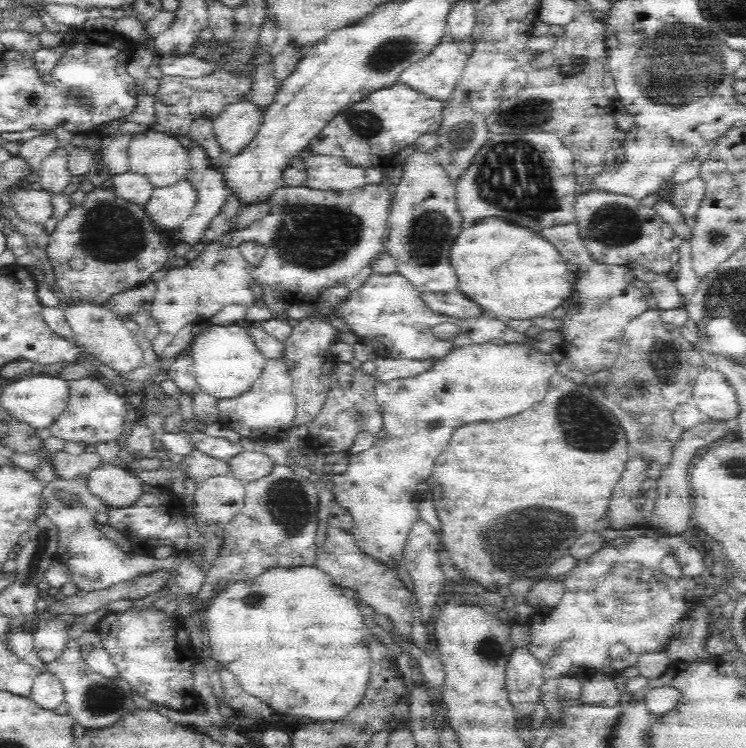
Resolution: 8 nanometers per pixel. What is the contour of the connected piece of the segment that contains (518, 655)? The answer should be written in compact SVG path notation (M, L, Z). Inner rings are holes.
M515 647L506 668L506 688L509 701L517 713L518 722L531 718L536 704L541 702L542 664L528 647Z

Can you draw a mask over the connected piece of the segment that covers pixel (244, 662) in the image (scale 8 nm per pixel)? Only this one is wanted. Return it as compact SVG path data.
M312 565L274 567L256 578L229 583L220 594L213 596L199 617L203 622L207 654L224 670L230 670L250 696L260 698L285 716L304 716L314 721L340 720L362 702L374 664L368 654L368 629L358 610L358 601L346 598L342 586L326 571Z

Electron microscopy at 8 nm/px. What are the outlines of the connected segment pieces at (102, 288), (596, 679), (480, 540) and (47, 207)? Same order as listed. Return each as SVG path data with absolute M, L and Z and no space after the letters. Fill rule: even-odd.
M95 186L86 194L80 206L71 207L70 212L49 234L46 247L47 258L51 262L55 282L64 294L64 300L70 298L90 298L93 302L107 303L115 294L150 281L150 276L158 270L167 269L174 257L173 242L164 237L164 233L155 228L153 220L145 213L145 207L118 197L112 190Z
M602 673L588 674L584 676L581 688L581 704L616 706L620 694L612 677Z
M560 372L553 374L549 386L544 400L534 404L530 410L522 414L504 418L500 422L476 422L472 426L458 428L454 438L450 440L450 446L444 450L442 456L438 456L434 474L428 478L428 484L432 486L436 512L442 524L442 542L444 542L442 550L445 549L448 552L452 564L462 572L464 578L478 582L482 588L492 588L492 584L508 586L512 580L534 578L540 574L545 576L549 566L562 555L560 550L562 553L568 552L578 536L590 530L599 529L598 522L606 518L614 487L629 460L631 450L628 447L624 429L620 427L619 421L612 412L602 402L596 400L590 389L586 386L576 386L572 380L564 377Z
M40 188L19 189L12 195L12 208L22 220L42 226L52 214L51 194Z

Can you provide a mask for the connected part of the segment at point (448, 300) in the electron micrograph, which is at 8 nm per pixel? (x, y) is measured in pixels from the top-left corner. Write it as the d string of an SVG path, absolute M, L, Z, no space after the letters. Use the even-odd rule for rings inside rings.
M459 290L451 294L424 292L420 294L420 298L431 311L458 319L476 318L484 313Z

